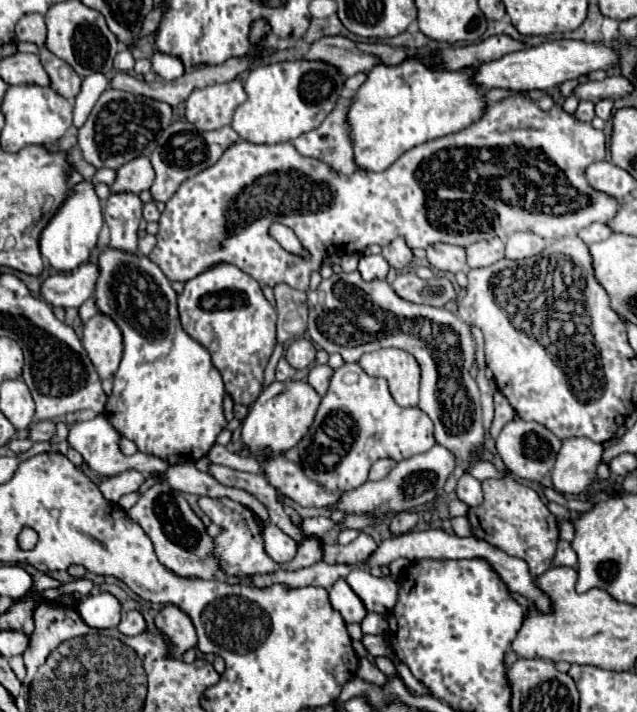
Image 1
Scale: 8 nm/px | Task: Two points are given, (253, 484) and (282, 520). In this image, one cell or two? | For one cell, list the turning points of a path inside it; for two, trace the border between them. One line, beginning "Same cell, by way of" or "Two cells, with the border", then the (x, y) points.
Same cell, by way of (271, 496)

